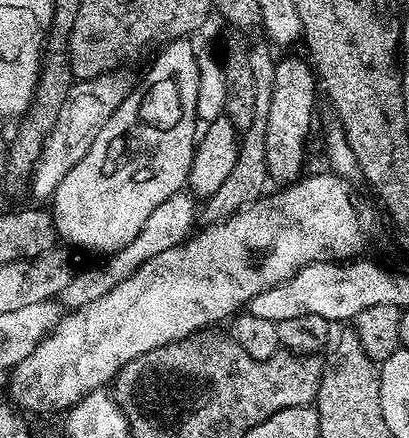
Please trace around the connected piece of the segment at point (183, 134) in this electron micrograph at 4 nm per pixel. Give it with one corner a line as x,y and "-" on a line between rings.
192,40
168,42
157,57
157,62
145,73
141,86
134,88
123,103
107,119
103,131
91,143
87,155
67,171
51,198
53,222
57,236
66,246
90,249
93,253
110,255
127,247
150,218
155,207
186,188
193,162
193,150
199,137
197,100
199,99
199,67

